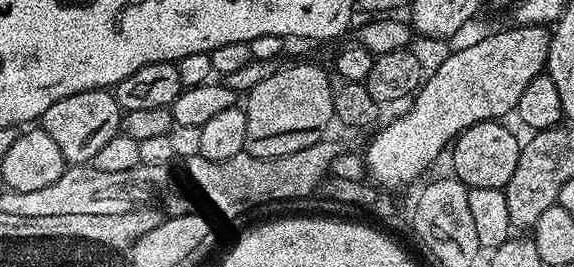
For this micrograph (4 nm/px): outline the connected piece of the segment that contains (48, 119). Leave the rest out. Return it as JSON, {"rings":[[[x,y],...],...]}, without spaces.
{"rings":[[[96,88],[59,98],[59,102],[47,106],[39,124],[47,134],[51,134],[51,142],[55,142],[64,160],[70,165],[88,165],[106,142],[111,142],[111,138],[119,135],[122,115],[123,111],[117,104],[114,93],[104,88]]]}

